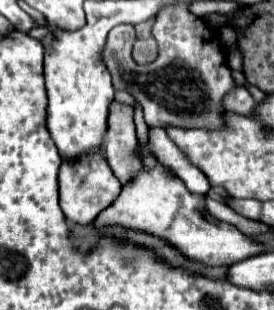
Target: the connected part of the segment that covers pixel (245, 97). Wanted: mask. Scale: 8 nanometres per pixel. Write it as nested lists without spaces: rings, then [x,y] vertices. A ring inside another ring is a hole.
[[[233,87],[225,97],[223,97],[223,107],[225,111],[237,111],[243,115],[249,115],[251,109],[255,107],[253,97],[245,87]]]

